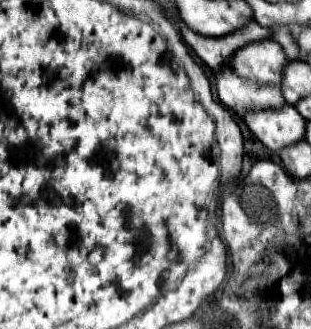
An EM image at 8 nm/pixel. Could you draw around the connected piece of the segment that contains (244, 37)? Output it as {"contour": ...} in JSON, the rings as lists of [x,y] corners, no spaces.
{"contour":[[[179,19],[179,29],[181,35],[185,39],[185,43],[195,51],[195,55],[209,65],[211,69],[219,69],[221,65],[227,63],[227,57],[231,57],[231,53],[235,53],[235,49],[241,49],[243,45],[251,43],[251,41],[261,41],[269,37],[269,29],[261,27],[257,21],[247,21],[241,29],[229,33],[229,35],[221,35],[221,37],[205,37],[199,35],[195,31],[191,31],[183,19]]]}

